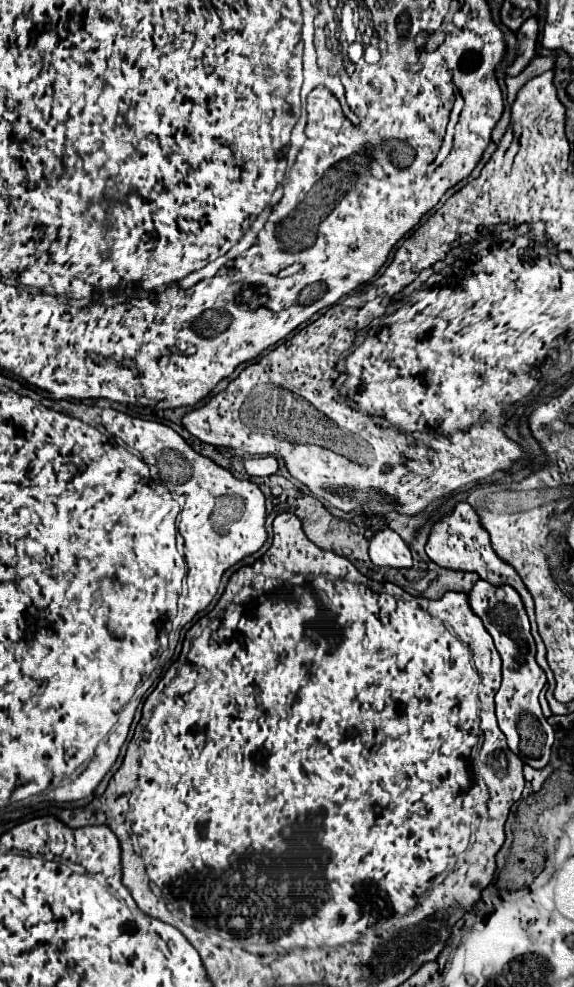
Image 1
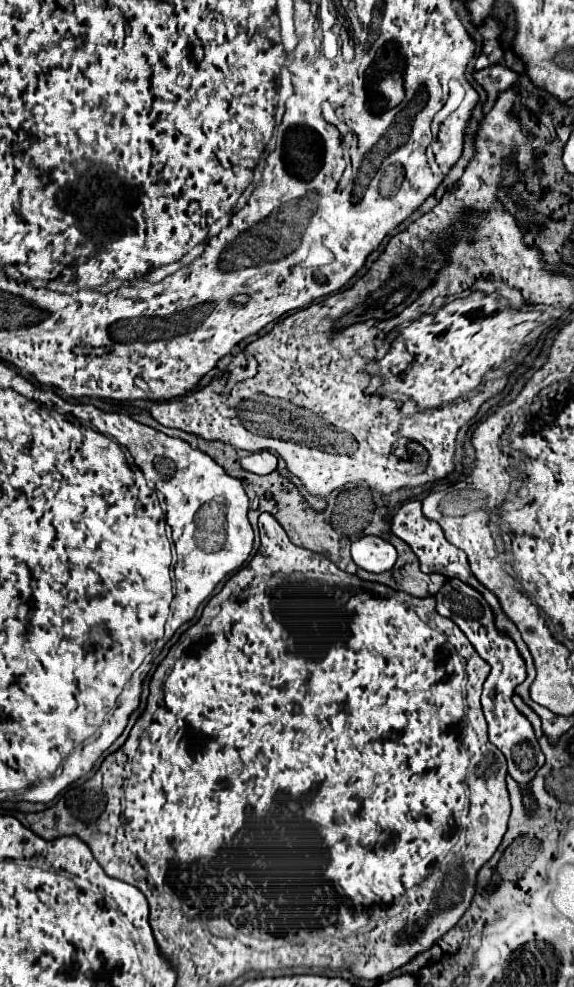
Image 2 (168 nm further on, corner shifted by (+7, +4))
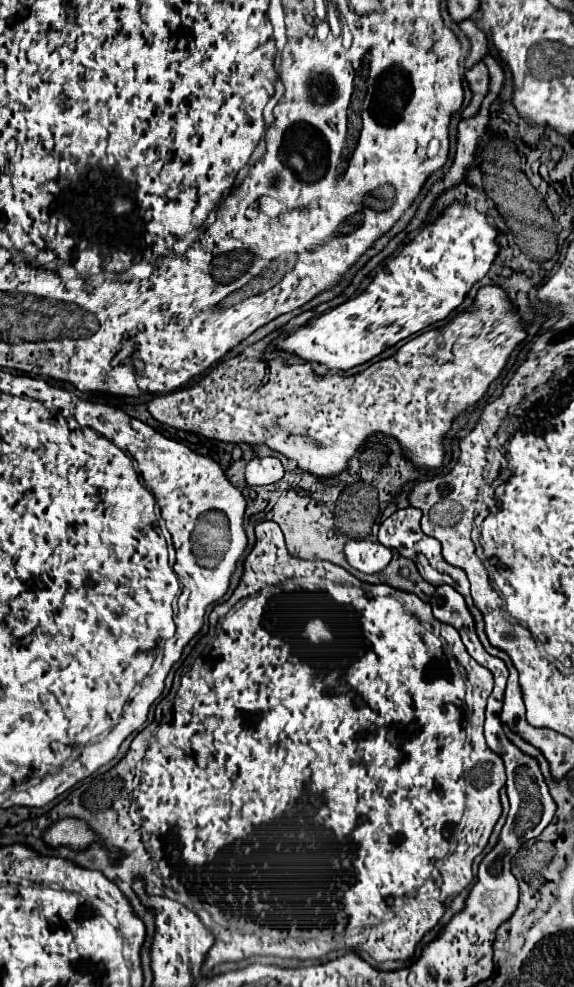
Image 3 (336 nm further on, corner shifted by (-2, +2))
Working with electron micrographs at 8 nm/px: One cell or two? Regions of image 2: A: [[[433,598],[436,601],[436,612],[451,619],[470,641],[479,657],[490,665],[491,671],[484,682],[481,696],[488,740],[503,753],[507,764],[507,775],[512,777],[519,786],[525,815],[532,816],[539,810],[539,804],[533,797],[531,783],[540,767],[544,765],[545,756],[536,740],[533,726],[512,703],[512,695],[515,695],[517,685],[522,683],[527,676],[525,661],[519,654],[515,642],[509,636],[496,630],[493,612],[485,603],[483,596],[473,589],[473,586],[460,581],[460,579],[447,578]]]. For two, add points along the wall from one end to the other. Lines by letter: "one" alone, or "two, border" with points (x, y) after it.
A: one

